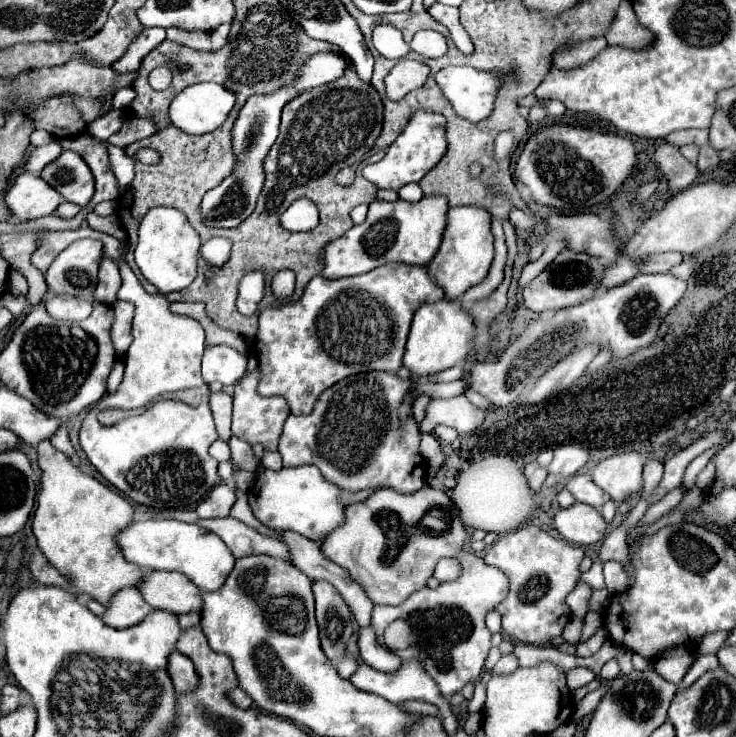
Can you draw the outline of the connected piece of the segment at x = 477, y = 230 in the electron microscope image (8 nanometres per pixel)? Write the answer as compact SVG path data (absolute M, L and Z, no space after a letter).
M456 206L448 210L448 226L436 252L434 260L428 264L430 276L444 288L446 298L462 296L470 286L482 282L494 258L494 238L492 238L492 216L480 206Z

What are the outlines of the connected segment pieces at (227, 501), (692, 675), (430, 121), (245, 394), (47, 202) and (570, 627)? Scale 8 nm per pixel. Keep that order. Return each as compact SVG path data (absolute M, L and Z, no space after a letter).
M218 484L196 508L198 518L224 518L234 504L234 486Z
M700 654L700 656L696 658L696 662L690 666L688 674L684 676L682 686L688 688L690 684L694 684L694 682L696 682L702 674L706 674L708 670L716 670L716 666L718 666L718 658L716 658L714 654Z
M414 110L400 136L386 150L386 156L376 164L366 166L362 170L362 176L370 180L376 188L390 188L390 190L400 190L410 182L420 182L422 176L428 170L432 170L446 152L444 130L446 130L446 118L442 114L436 114L432 110Z
M258 370L246 374L234 390L234 414L232 414L232 434L254 444L260 442L264 448L268 450L276 450L278 448L278 438L282 434L282 424L286 420L286 416L290 414L290 408L286 404L284 398L280 396L270 396L270 398L262 398L256 392L256 384L258 384Z
M28 172L20 174L4 192L4 204L8 204L8 210L12 210L12 216L18 222L50 216L60 202L62 196L54 188L50 188L40 176Z
M572 618L572 620L566 624L566 628L564 628L564 632L562 632L562 638L566 638L566 642L570 642L570 644L576 644L578 638L580 638L582 624L584 624L584 620Z

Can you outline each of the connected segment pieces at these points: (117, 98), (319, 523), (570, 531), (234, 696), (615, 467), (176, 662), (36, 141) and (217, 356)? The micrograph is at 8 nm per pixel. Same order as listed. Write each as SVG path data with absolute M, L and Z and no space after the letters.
M124 88L124 90L118 90L118 92L114 94L114 98L112 98L112 106L114 106L114 108L118 108L118 110L128 108L128 106L130 106L130 102L134 100L134 96L136 96L134 88Z
M316 466L282 468L280 472L260 470L254 488L250 490L248 504L254 516L268 528L292 530L306 538L326 538L336 526L344 522L344 506L338 504L336 496L340 488L326 482Z
M574 502L570 508L556 512L552 522L564 540L580 546L602 540L608 526L596 508L582 502Z
M234 688L228 692L228 698L232 700L232 704L236 704L238 708L250 708L252 706L252 700L240 690L240 688Z
M636 452L616 454L596 464L592 470L592 478L602 490L610 494L612 500L622 502L628 496L640 492L642 466L644 464L640 460L640 454Z
M176 650L170 654L168 674L170 674L172 682L174 682L174 690L176 692L190 692L198 682L198 676L194 672L192 660L186 658L184 654L176 652Z
M42 129L35 130L30 136L31 145L33 147L48 144L52 140L54 140L53 136L46 130Z
M210 346L202 358L202 376L210 384L214 380L224 386L236 384L246 374L246 356L230 346Z

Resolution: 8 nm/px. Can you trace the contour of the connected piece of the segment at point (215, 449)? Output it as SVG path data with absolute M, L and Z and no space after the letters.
M216 440L216 442L210 446L210 456L216 458L218 462L230 460L230 448L228 448L228 442L224 442L224 440Z

